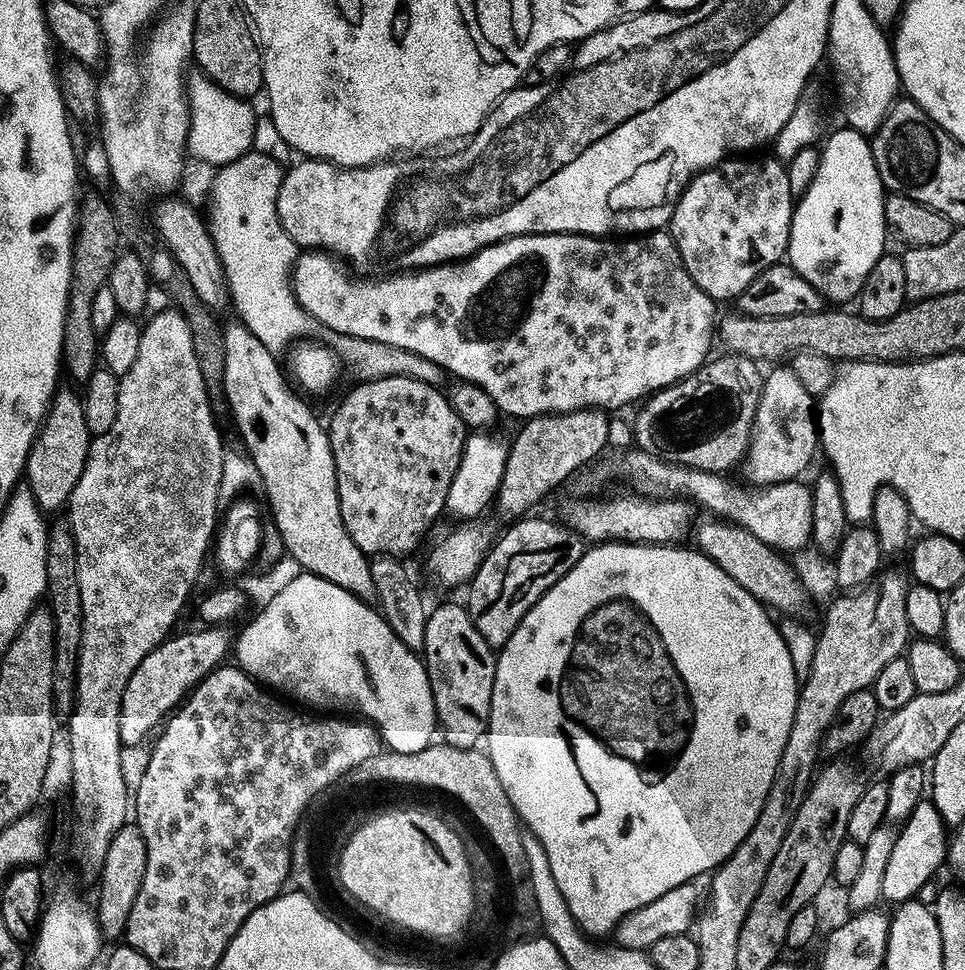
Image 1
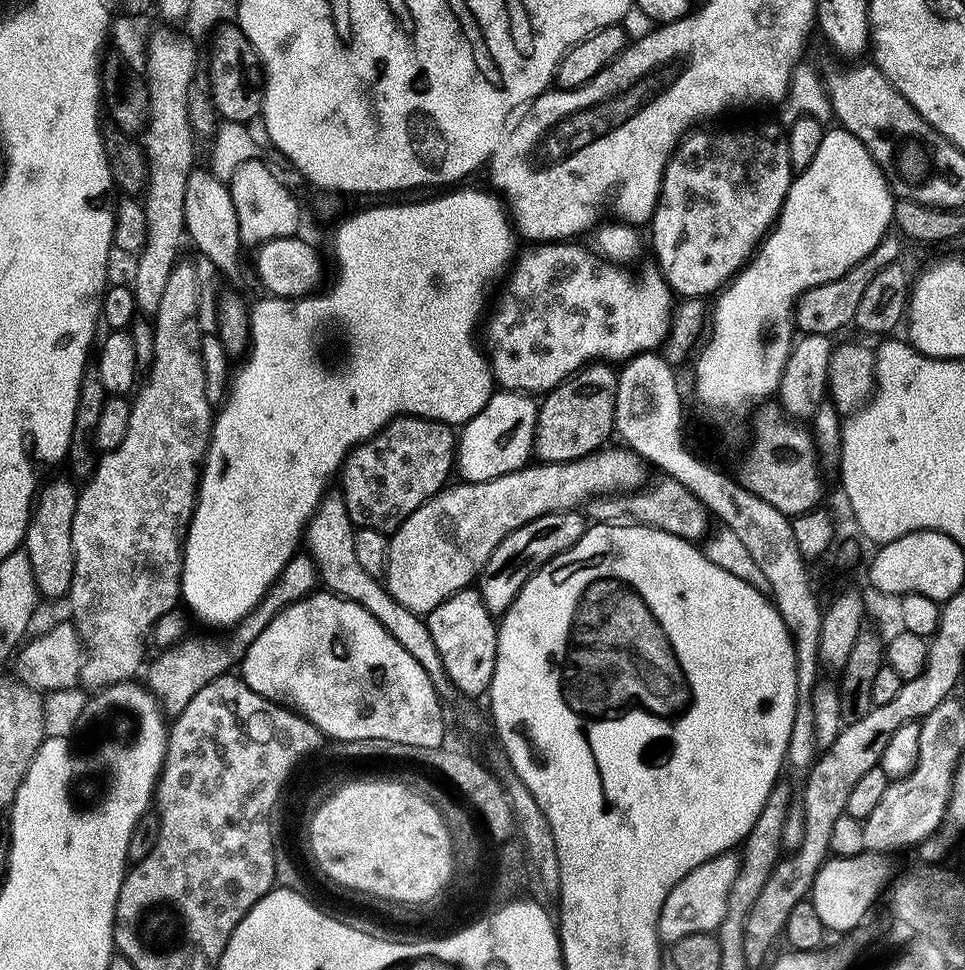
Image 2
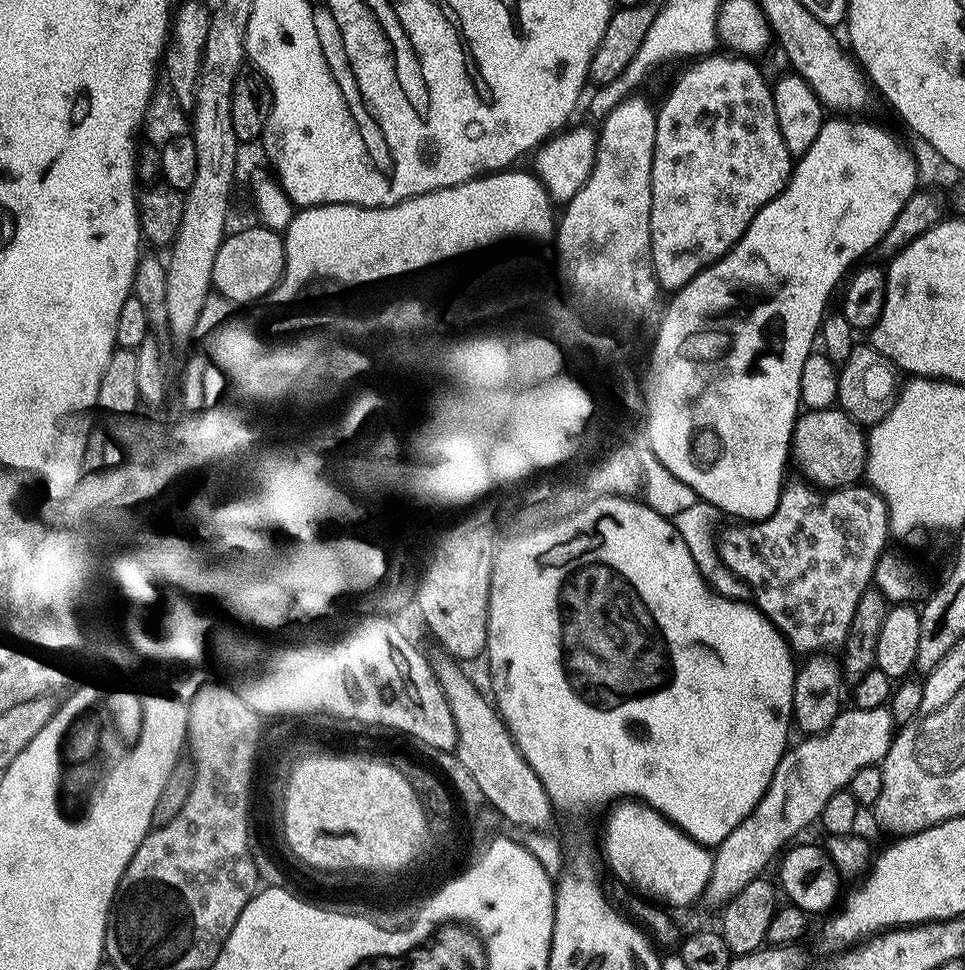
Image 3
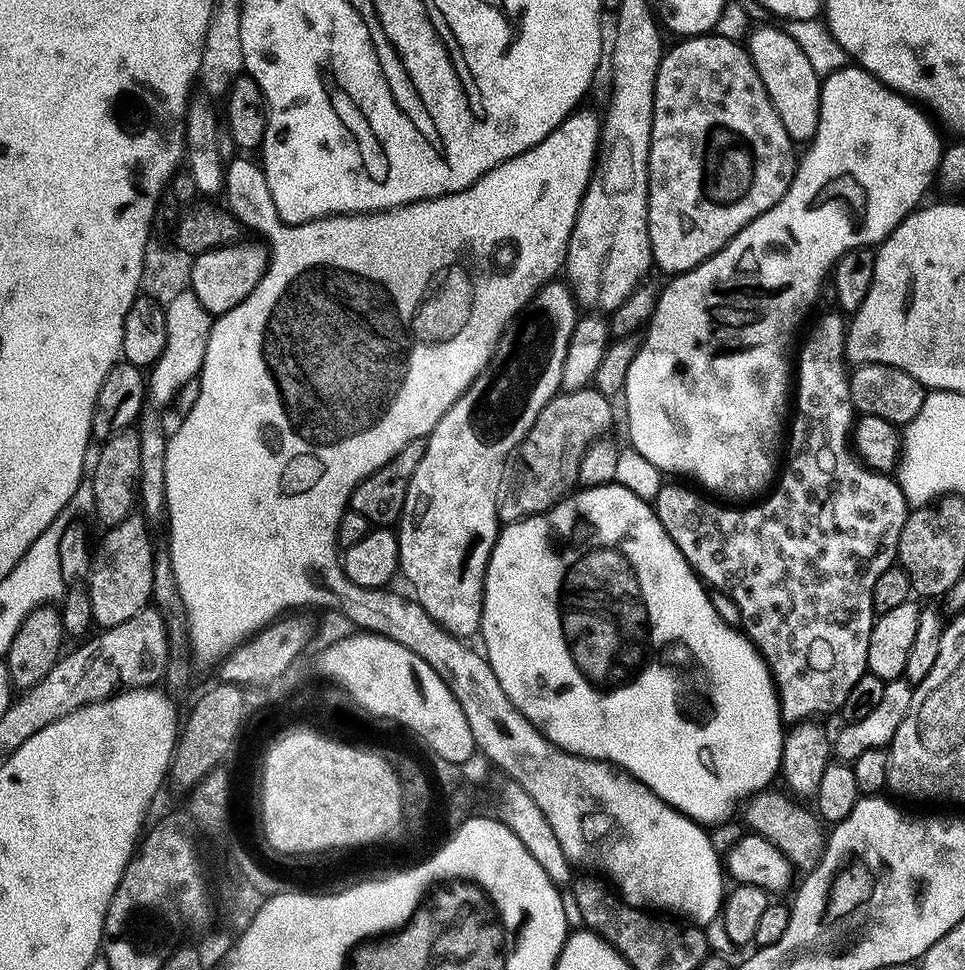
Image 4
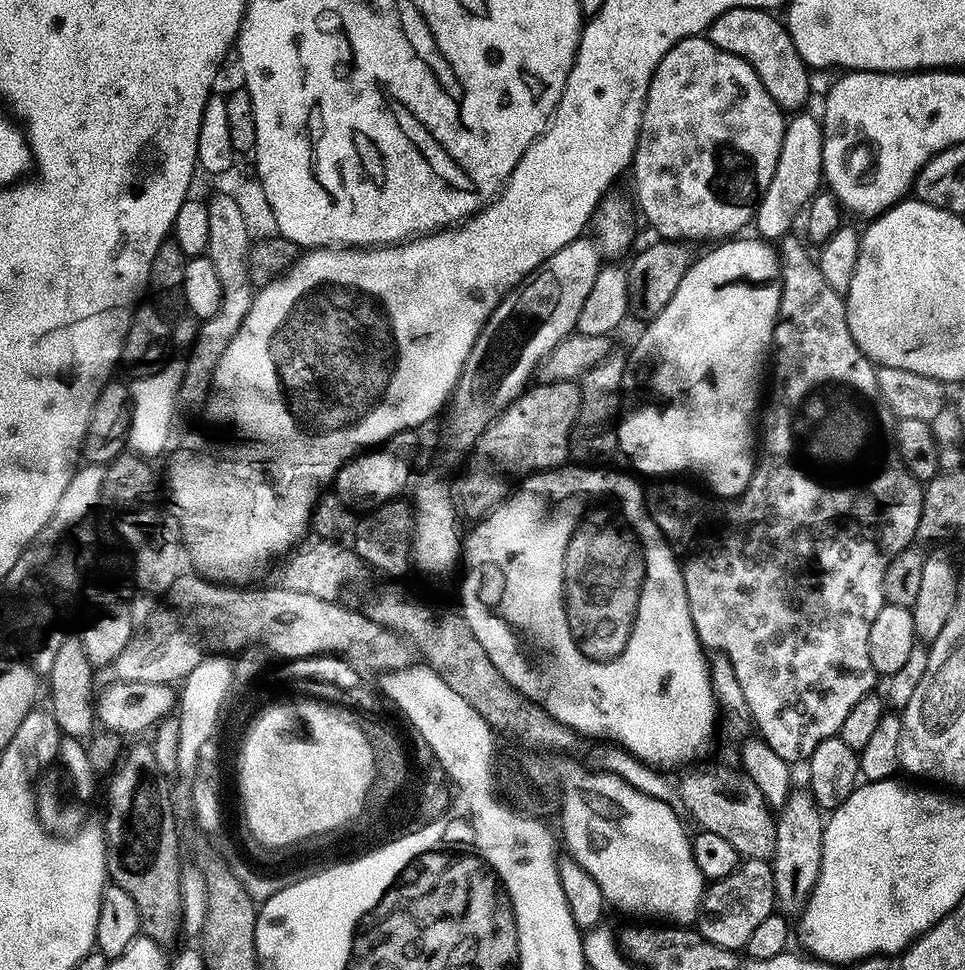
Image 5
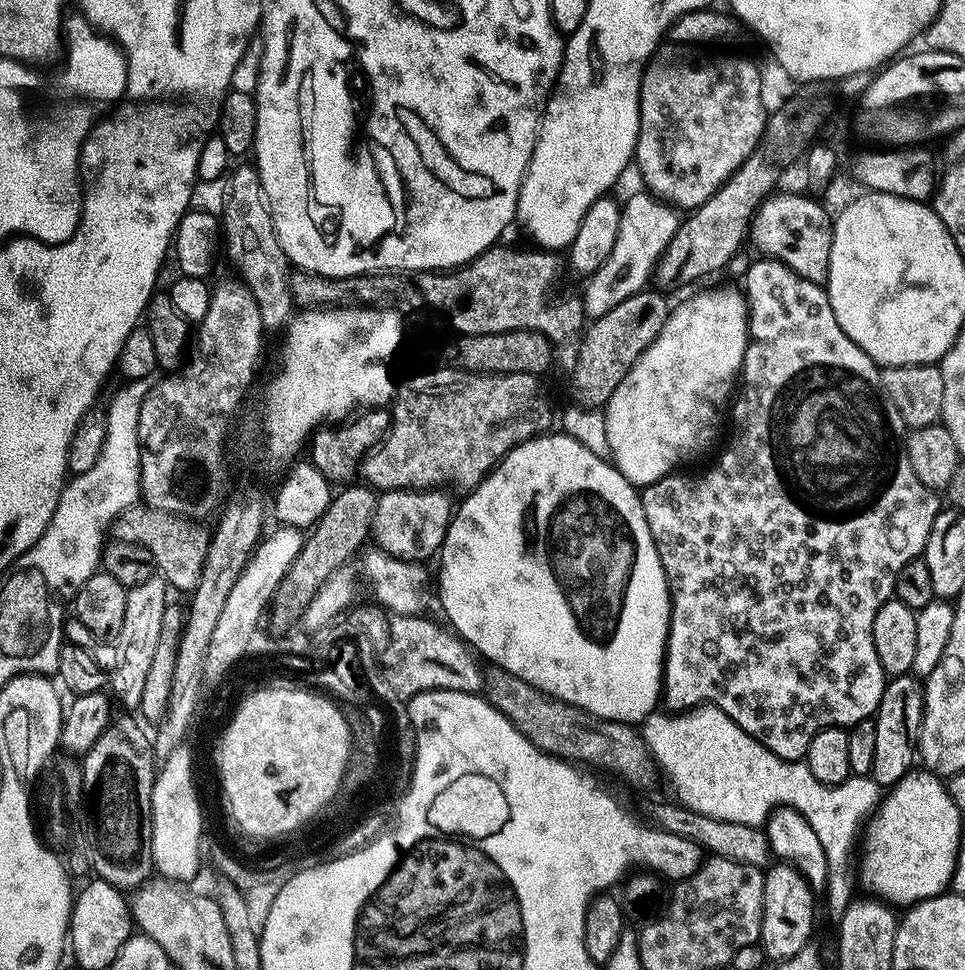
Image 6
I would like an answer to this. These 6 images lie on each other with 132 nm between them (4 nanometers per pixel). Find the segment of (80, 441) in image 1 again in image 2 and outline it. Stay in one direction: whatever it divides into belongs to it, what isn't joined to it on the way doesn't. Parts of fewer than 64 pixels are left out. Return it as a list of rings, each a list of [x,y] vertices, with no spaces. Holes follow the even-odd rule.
[[[71,479],[68,480],[52,480],[45,488],[43,485],[39,489],[28,528],[24,531],[22,548],[30,558],[36,591],[41,597],[60,596],[64,598],[67,597],[68,590],[72,587],[74,578],[72,523],[74,522],[78,488]]]

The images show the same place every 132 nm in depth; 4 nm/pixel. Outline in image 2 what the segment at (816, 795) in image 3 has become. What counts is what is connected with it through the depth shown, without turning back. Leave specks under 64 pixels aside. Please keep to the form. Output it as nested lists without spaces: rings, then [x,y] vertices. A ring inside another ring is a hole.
[[[726,851],[702,862],[697,868],[686,873],[672,887],[660,911],[656,930],[661,941],[673,942],[695,932],[715,933],[726,912],[730,886],[734,886],[739,865],[739,855]]]

